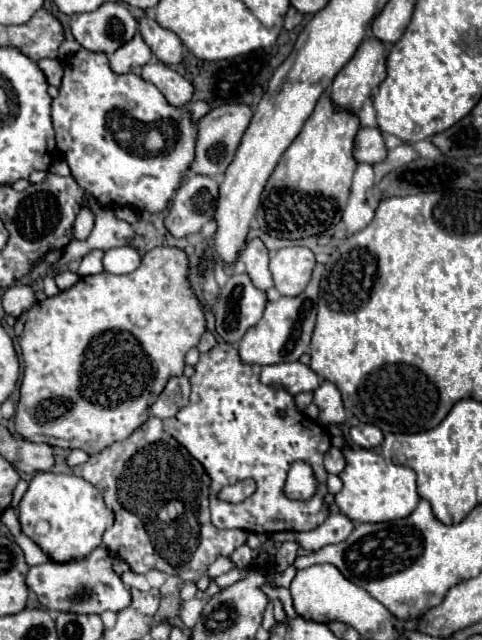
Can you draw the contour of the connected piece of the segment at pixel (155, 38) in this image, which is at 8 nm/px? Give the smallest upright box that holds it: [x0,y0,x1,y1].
[140,16,184,66]

